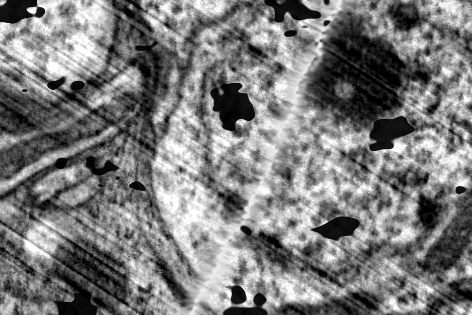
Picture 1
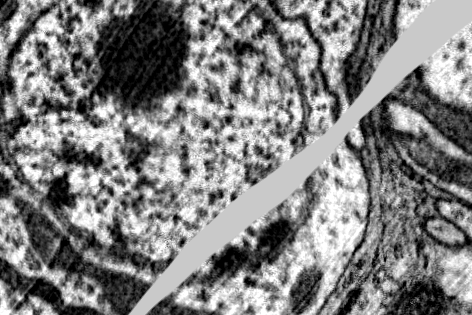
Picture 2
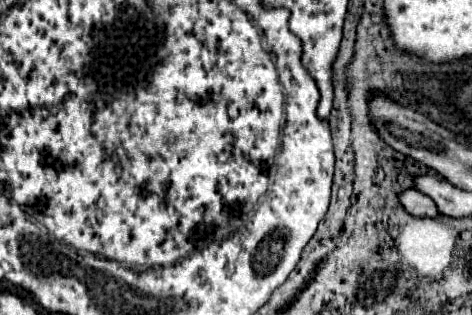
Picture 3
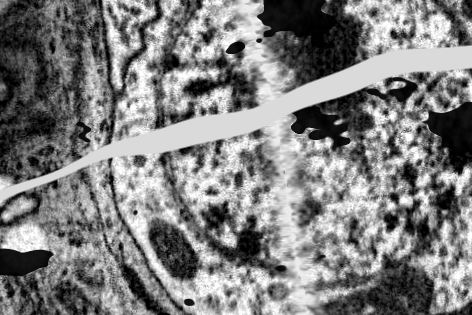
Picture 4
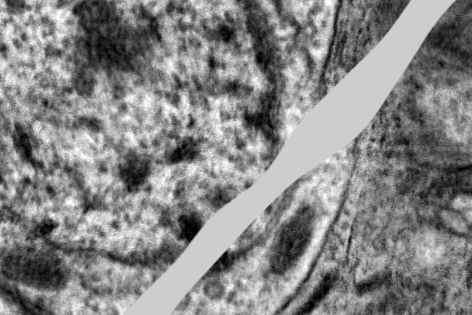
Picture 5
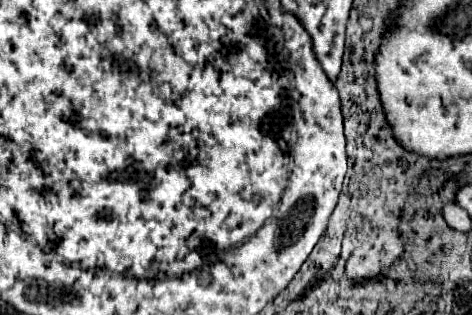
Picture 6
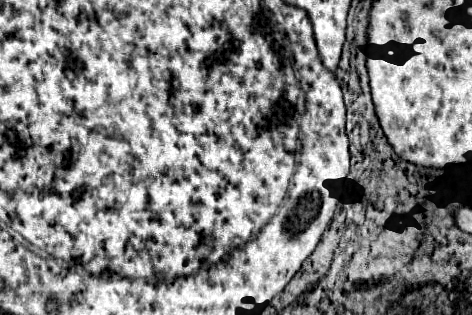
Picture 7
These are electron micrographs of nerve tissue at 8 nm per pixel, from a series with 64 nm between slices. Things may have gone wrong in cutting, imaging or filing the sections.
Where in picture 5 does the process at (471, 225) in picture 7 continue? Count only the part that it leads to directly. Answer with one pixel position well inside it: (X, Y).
(452, 220)

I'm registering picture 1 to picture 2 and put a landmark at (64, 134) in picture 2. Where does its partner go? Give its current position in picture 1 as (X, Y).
(430, 152)

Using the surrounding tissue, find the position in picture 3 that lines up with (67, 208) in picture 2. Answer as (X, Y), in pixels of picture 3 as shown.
(52, 214)

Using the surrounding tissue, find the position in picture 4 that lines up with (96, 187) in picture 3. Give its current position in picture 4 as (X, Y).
(354, 207)

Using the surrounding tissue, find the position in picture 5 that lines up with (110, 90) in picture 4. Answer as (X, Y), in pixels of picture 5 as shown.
(320, 85)

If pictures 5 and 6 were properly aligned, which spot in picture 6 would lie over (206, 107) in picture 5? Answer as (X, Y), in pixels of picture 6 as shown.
(211, 113)

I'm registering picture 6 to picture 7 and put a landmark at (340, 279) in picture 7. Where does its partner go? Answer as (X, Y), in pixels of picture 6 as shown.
(340, 279)

